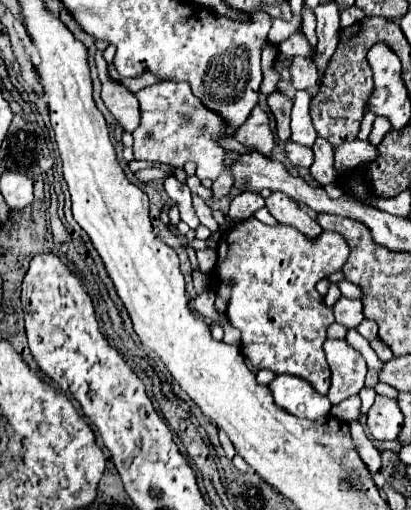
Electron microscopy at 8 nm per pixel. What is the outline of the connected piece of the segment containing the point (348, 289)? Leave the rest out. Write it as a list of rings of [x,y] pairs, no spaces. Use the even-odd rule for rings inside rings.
[[[341,279],[337,285],[339,285],[339,291],[343,293],[343,297],[361,299],[361,291],[359,291],[359,287],[355,287],[351,281],[347,281],[347,279]]]

